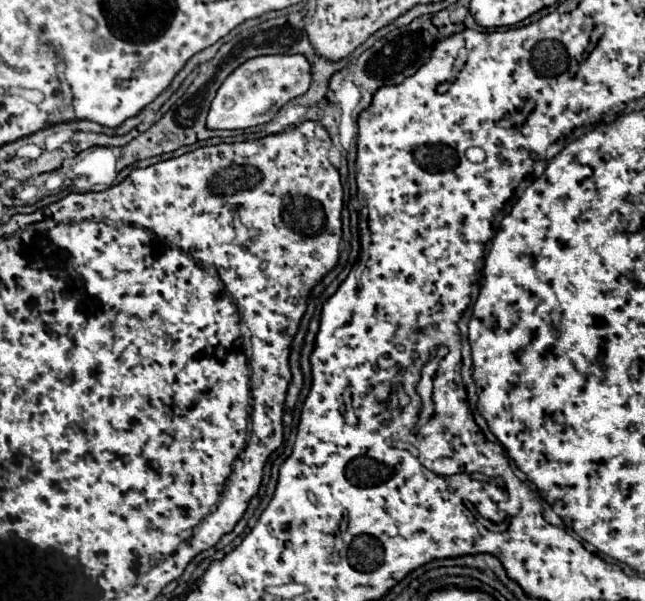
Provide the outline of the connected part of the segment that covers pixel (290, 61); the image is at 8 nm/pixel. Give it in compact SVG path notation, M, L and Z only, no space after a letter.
M259 56L241 64L219 88L209 116L209 128L251 128L271 122L289 100L307 92L311 84L311 68L305 56Z

